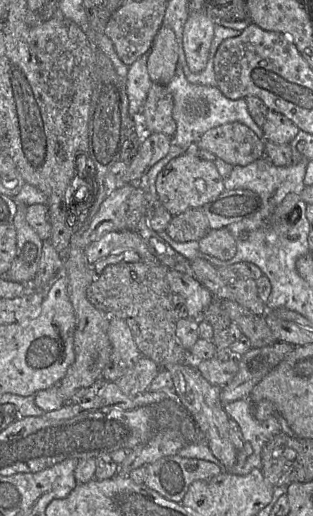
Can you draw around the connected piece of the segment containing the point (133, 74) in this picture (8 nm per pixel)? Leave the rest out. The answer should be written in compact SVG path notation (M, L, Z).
M150 49L129 67L126 78L126 89L129 100L129 114L131 117L141 115L148 91L154 83L150 80L147 71L149 55Z

